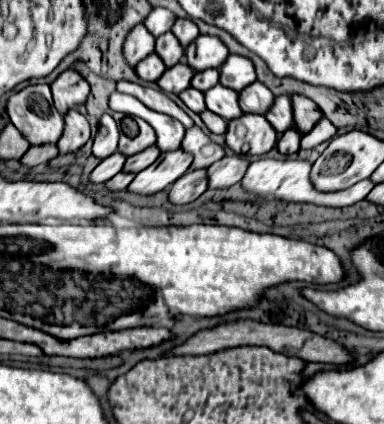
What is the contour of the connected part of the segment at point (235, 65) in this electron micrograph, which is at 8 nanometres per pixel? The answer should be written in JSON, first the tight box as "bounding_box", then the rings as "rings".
{"bounding_box":[220,54,256,92],"rings":[[[230,54],[226,58],[226,62],[220,66],[220,84],[226,86],[226,88],[232,88],[232,90],[240,92],[242,88],[252,84],[254,80],[256,80],[254,66],[244,56]]]}

